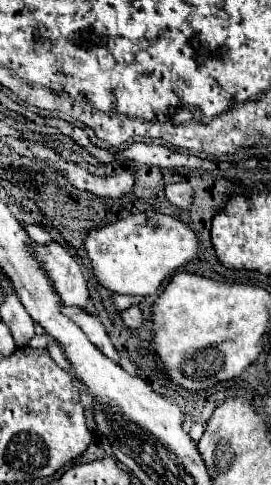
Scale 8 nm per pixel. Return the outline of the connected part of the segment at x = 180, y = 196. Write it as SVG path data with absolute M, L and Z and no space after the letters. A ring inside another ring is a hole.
M172 183L172 185L166 185L166 197L170 203L182 207L182 209L188 209L190 203L192 203L192 187L188 183Z

